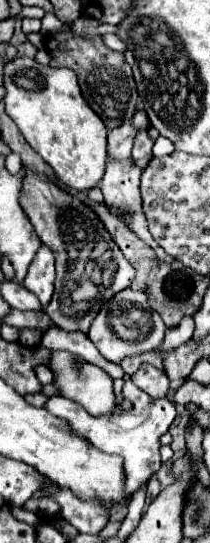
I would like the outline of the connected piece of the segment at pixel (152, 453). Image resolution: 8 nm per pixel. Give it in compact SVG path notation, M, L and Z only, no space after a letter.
M131 380L125 382L122 395L131 402L132 409L120 413L112 411L110 415L100 415L100 417L92 417L90 413L86 413L86 409L80 403L74 403L66 397L50 397L44 407L56 417L66 419L72 431L88 439L96 449L110 455L122 455L124 469L126 469L126 491L134 493L142 483L146 483L160 469L160 437L172 425L176 417L176 409L174 403L168 401L166 397L152 399L150 395L140 391Z

